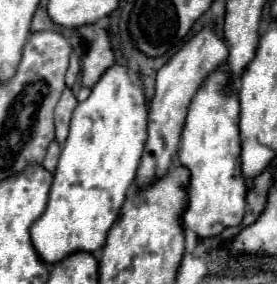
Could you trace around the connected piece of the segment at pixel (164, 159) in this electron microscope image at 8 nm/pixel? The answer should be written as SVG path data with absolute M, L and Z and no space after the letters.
M204 25L200 33L196 33L190 41L186 41L170 59L168 63L158 71L156 75L156 95L150 103L148 111L148 141L146 149L142 155L142 163L138 167L136 183L140 187L146 187L150 181L162 177L170 165L172 165L172 155L178 151L180 135L182 135L182 125L186 121L186 113L190 107L192 97L214 69L224 65L228 59L228 43L216 35L214 25Z

